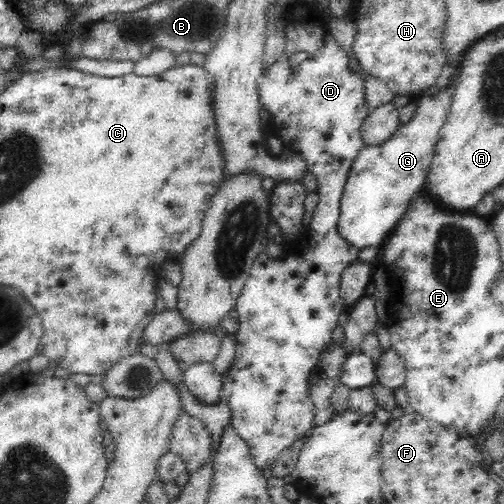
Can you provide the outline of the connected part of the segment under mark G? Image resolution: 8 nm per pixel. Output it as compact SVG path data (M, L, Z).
M454 76L437 95L423 95L416 104L412 120L402 123L386 142L360 148L342 190L338 218L338 233L352 246L360 250L382 246L408 205L422 192L440 129L450 112L456 83Z

